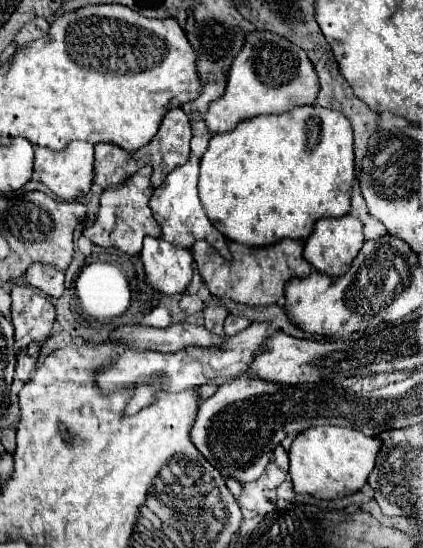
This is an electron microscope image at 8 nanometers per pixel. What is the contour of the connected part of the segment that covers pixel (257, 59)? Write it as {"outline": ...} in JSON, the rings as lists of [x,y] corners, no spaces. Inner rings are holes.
{"outline":[[[254,30],[248,32],[244,48],[238,52],[236,60],[228,70],[228,86],[224,96],[220,96],[220,100],[214,100],[214,104],[208,106],[204,122],[212,134],[228,132],[238,122],[252,116],[282,114],[294,106],[314,104],[318,88],[318,76],[302,48],[298,48],[284,36],[266,30]]]}

